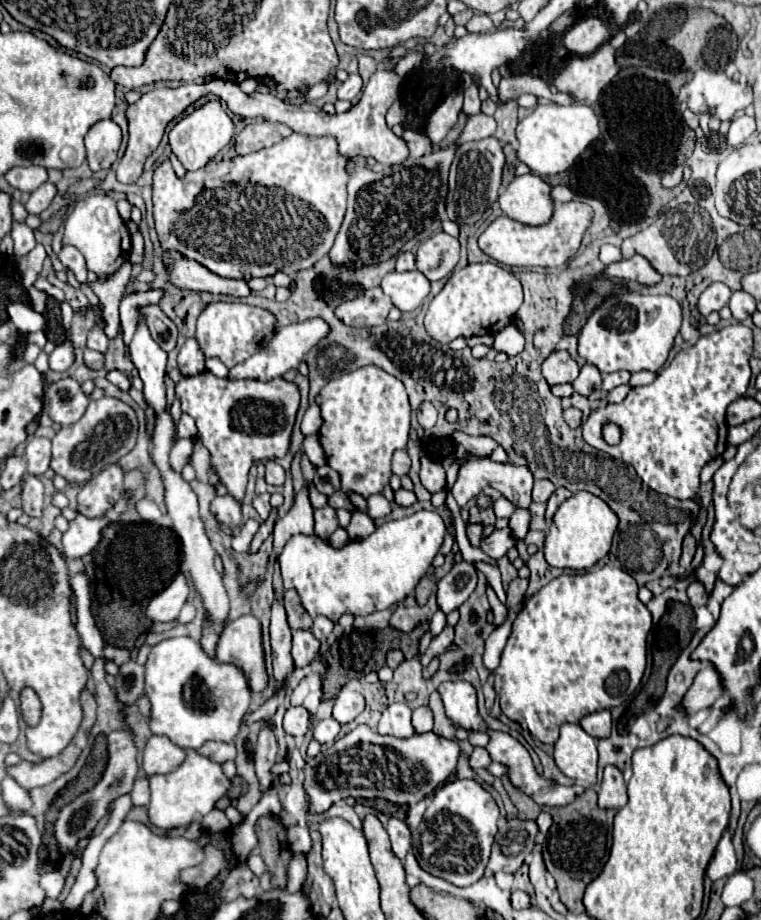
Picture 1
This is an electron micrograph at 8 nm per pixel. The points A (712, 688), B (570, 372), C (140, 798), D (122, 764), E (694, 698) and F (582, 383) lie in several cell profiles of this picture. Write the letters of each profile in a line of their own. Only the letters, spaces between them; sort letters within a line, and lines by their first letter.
A E
B
C
D
F

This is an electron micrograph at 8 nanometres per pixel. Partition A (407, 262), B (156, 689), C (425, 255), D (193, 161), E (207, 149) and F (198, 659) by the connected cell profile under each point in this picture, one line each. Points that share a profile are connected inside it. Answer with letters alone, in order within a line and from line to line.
A
B F
C
D E

